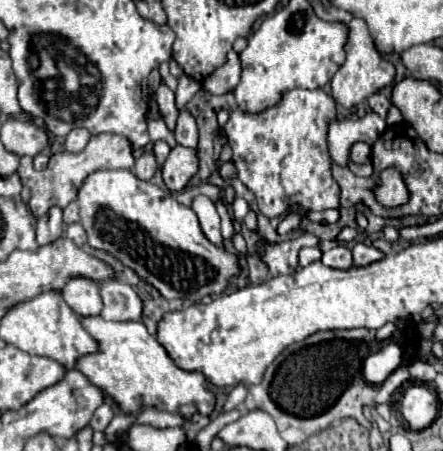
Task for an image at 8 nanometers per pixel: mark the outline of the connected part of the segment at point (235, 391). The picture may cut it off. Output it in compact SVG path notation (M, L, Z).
M236 386L236 388L232 388L232 392L228 394L228 400L226 400L226 404L222 406L222 412L228 412L228 410L234 410L238 404L242 404L244 402L244 398L246 398L246 386Z

